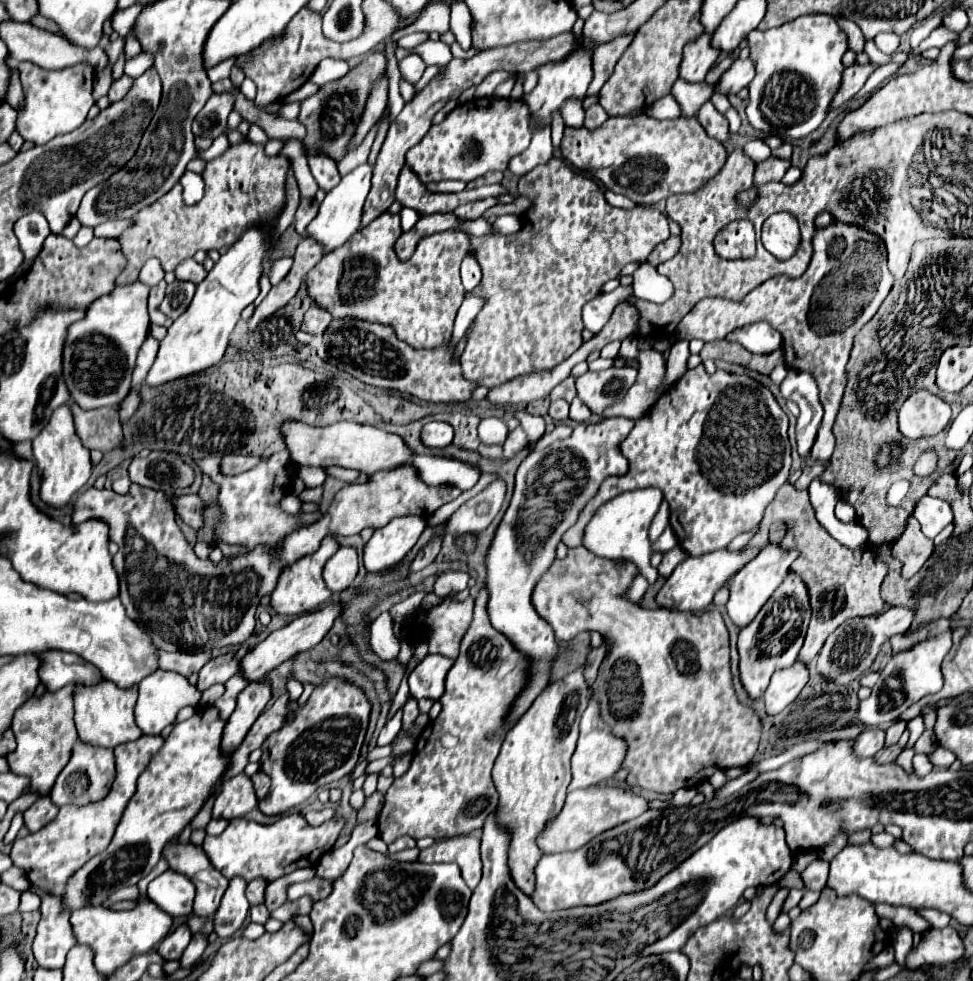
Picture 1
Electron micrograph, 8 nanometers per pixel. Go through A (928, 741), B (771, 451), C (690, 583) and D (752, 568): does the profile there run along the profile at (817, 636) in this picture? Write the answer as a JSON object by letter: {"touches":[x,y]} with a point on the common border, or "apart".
{"A":"apart","B":{"touches":[771,501]},"C":{"touches":[754,545]},"D":{"touches":[789,549]}}

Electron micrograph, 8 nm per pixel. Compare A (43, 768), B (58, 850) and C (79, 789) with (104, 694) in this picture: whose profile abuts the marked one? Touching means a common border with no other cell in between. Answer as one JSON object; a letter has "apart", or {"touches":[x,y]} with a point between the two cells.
{"A":{"touches":[74,713]},"B":{"touches":[128,742]},"C":{"touches":[94,747]}}

